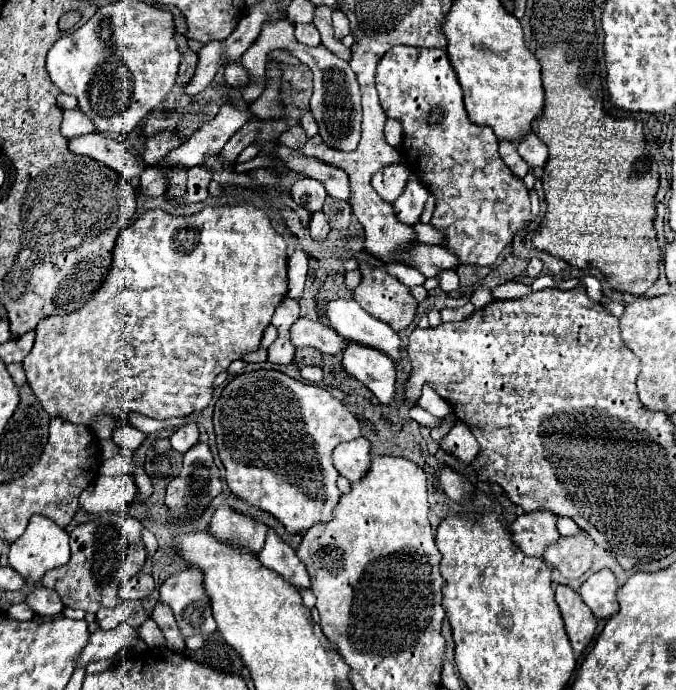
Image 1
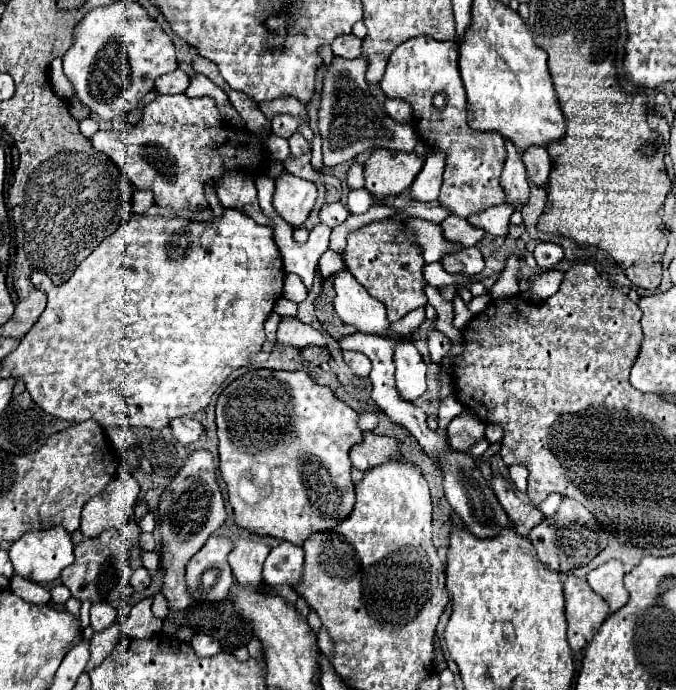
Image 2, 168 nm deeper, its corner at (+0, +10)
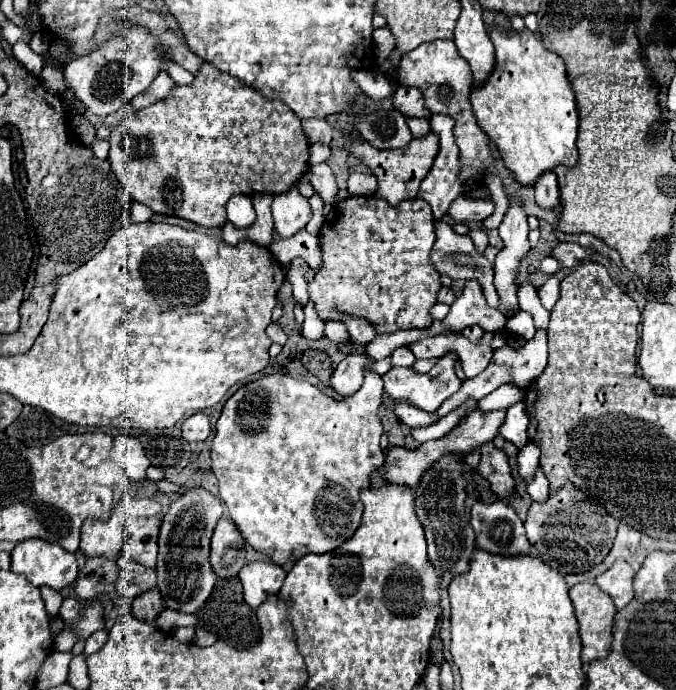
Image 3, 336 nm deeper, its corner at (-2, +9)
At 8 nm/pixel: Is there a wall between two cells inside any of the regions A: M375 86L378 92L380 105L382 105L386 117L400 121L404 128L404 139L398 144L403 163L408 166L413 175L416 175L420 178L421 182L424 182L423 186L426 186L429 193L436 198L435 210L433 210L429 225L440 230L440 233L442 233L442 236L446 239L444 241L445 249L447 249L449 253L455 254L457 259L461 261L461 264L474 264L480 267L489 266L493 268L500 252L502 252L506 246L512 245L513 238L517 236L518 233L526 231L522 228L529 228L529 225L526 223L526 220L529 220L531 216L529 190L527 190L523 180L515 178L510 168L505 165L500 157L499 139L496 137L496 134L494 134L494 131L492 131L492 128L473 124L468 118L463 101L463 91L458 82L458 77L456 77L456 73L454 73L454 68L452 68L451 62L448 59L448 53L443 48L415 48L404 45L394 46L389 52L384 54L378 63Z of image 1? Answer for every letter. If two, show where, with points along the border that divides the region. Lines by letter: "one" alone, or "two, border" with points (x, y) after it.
A: one

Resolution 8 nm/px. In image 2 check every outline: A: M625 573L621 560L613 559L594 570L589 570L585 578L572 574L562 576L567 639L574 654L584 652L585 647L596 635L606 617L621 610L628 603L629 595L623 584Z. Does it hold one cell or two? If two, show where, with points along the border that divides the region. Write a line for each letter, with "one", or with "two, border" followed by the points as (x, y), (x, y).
A: two, border (585, 578), (587, 583), (608, 606), (610, 613)

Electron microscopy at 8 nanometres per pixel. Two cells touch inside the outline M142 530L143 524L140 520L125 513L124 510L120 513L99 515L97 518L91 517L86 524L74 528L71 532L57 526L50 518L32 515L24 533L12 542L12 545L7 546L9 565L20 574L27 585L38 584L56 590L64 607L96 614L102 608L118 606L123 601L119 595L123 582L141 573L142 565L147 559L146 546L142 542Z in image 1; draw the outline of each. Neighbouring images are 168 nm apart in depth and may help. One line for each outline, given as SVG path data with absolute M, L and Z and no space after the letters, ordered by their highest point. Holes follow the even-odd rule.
M121 511L120 513L99 515L97 518L91 517L86 524L82 524L74 531L69 532L71 558L65 566L49 571L41 581L44 588L56 590L64 607L84 610L84 612L96 614L102 608L108 609L118 606L121 600L119 591L123 582L126 582L136 574L141 573L142 565L147 559L146 546L142 542L143 524L134 516Z
M32 515L28 527L20 537L7 546L9 565L29 586L40 585L43 577L51 570L65 566L71 558L70 535L66 529L57 526L50 518Z

